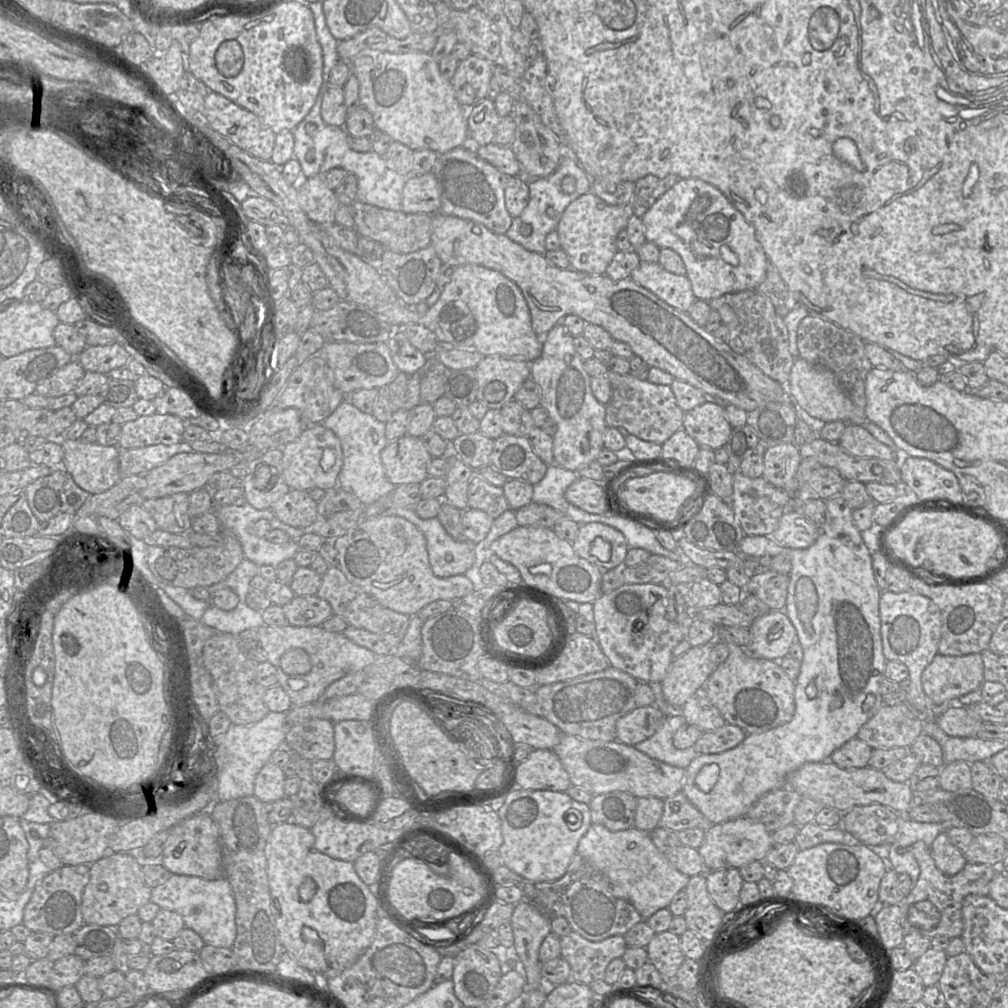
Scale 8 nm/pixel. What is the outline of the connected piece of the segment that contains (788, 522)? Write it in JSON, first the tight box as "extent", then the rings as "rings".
{"extent":[771,511,820,549],"rings":[[[785,511],[771,539],[784,548],[804,549],[811,546],[820,535],[820,526],[799,511]]]}

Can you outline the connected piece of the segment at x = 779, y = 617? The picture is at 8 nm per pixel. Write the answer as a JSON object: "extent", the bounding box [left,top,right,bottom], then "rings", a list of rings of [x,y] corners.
{"extent":[742,610,796,661],"rings":[[[770,610],[748,628],[750,641],[742,647],[753,658],[779,661],[796,641],[796,630],[784,610]]]}

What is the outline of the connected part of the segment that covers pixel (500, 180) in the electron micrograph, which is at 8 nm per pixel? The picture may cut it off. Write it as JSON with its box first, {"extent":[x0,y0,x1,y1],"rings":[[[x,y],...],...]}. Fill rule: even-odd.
{"extent":[431,145,513,234],"rings":[[[471,145],[438,155],[431,172],[439,186],[439,213],[478,222],[493,233],[506,234],[513,220],[505,206],[505,189],[511,176],[481,159]]]}

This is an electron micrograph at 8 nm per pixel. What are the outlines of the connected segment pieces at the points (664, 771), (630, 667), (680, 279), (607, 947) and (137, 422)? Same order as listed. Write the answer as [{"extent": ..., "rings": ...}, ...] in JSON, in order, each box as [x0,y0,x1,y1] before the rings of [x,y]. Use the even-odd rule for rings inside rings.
[{"extent":[553,734,685,799],"rings":[[[562,734],[560,742],[553,748],[553,751],[559,757],[567,771],[571,784],[585,789],[593,796],[614,791],[622,791],[628,792],[636,798],[657,797],[665,799],[682,790],[685,769],[654,759],[637,750],[634,746],[624,744],[618,740],[590,740],[570,734]]]},{"extent":[592,584,684,682],"rings":[[[622,584],[602,593],[592,604],[597,642],[611,667],[621,670],[638,682],[661,682],[673,660],[673,648],[684,639],[680,626],[666,618],[667,588],[662,584]]]},{"extent":[630,261,696,313],"rings":[[[641,261],[630,277],[682,312],[687,313],[696,301],[689,278],[665,270],[658,262]]]},{"extent":[561,931,627,984],"rings":[[[575,931],[561,937],[561,957],[571,968],[571,980],[590,984],[604,980],[609,963],[621,958],[627,944],[623,935],[615,935],[601,941],[591,941]]]},{"extent":[118,414,186,449],"rings":[[[173,414],[139,416],[122,424],[118,446],[120,449],[150,445],[173,445],[183,441],[186,421]]]}]

